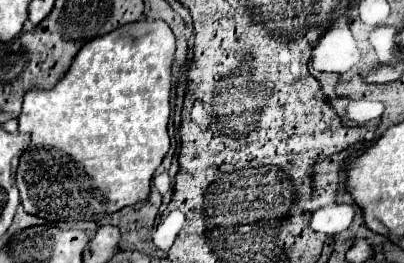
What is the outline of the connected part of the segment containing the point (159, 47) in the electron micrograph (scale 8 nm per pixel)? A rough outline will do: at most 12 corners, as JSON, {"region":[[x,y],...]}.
{"region":[[136,21],[24,95],[26,213],[146,201],[174,33]]}

